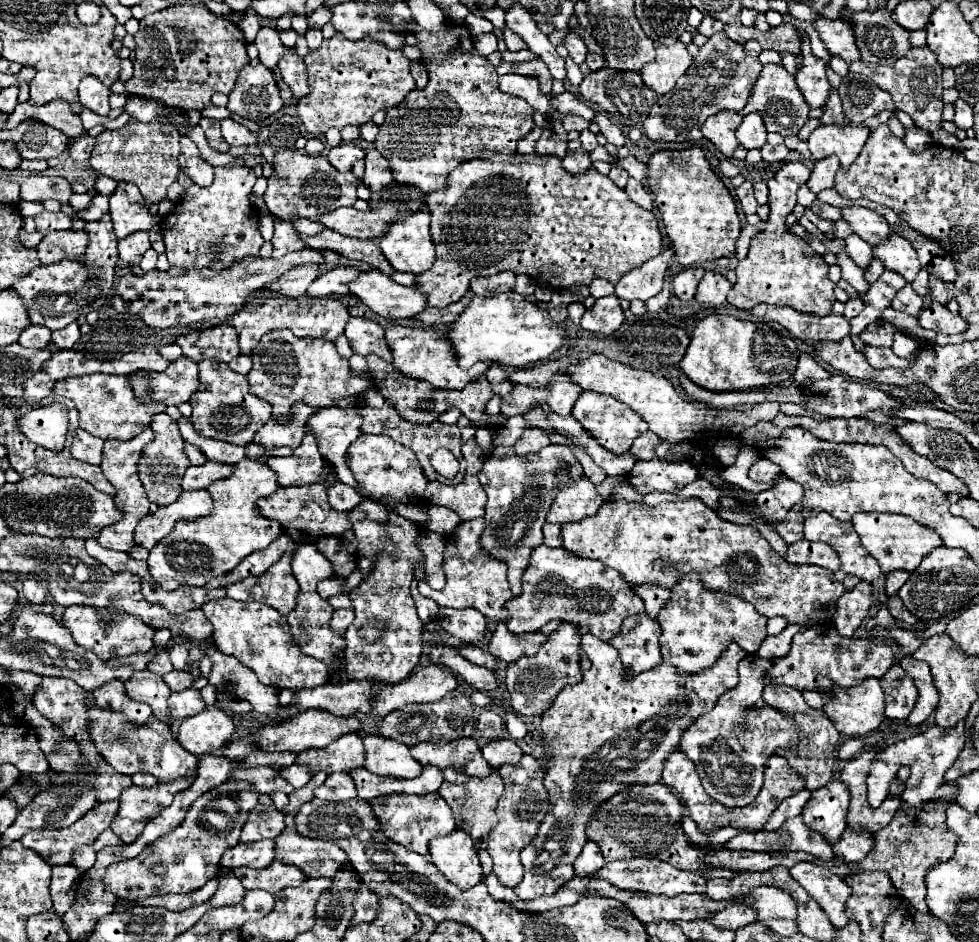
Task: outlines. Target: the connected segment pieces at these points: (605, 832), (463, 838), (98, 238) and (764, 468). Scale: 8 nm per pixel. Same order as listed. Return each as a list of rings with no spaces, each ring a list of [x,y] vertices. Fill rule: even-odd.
[[[660,782],[634,784],[596,808],[596,814],[592,814],[586,826],[586,840],[600,846],[606,862],[614,862],[618,858],[660,858],[678,870],[704,874],[704,878],[734,878],[738,872],[706,864],[700,852],[688,842],[688,836],[682,830],[682,818],[684,806],[668,786]]]
[[[454,830],[444,838],[434,838],[430,842],[430,858],[446,880],[460,890],[468,890],[482,882],[482,866],[474,842],[462,830]]]
[[[106,212],[100,220],[88,222],[84,226],[84,232],[88,234],[88,250],[84,252],[84,258],[66,258],[52,266],[38,266],[36,270],[32,270],[32,274],[22,278],[14,286],[28,308],[32,324],[58,330],[74,322],[78,316],[102,308],[110,300],[118,266],[118,238],[112,230],[110,214]]]
[[[760,458],[760,460],[756,460],[756,462],[752,464],[748,476],[750,476],[754,482],[770,482],[770,480],[774,480],[776,476],[782,476],[782,472],[780,472],[780,468],[774,466],[770,460]]]

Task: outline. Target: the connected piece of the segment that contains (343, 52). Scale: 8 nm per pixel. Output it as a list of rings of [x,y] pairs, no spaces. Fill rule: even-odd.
[[[336,32],[330,40],[324,40],[322,48],[308,52],[304,64],[308,70],[310,94],[296,104],[296,110],[306,132],[316,136],[324,134],[330,126],[362,126],[370,122],[374,112],[400,106],[406,94],[416,88],[410,74],[410,60],[404,52],[388,50],[370,38],[350,42]]]

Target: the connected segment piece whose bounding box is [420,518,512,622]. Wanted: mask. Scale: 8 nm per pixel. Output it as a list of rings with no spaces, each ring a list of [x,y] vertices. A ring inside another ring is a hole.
[[[484,518],[460,522],[456,526],[453,539],[446,540],[444,548],[444,574],[446,574],[446,586],[442,590],[434,590],[426,584],[420,584],[420,592],[426,598],[432,598],[438,606],[448,608],[476,608],[486,618],[494,622],[506,622],[510,618],[506,610],[506,602],[512,600],[512,592],[506,580],[506,562],[500,562],[492,554],[480,547],[479,538],[484,532]]]

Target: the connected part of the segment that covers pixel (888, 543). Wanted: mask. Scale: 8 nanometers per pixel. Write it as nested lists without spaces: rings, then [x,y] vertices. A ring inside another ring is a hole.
[[[860,512],[852,518],[852,526],[860,536],[862,546],[878,560],[884,574],[890,574],[894,570],[914,572],[924,556],[928,556],[934,548],[942,546],[942,538],[934,530],[928,530],[928,526],[922,526],[916,520],[900,514]]]

